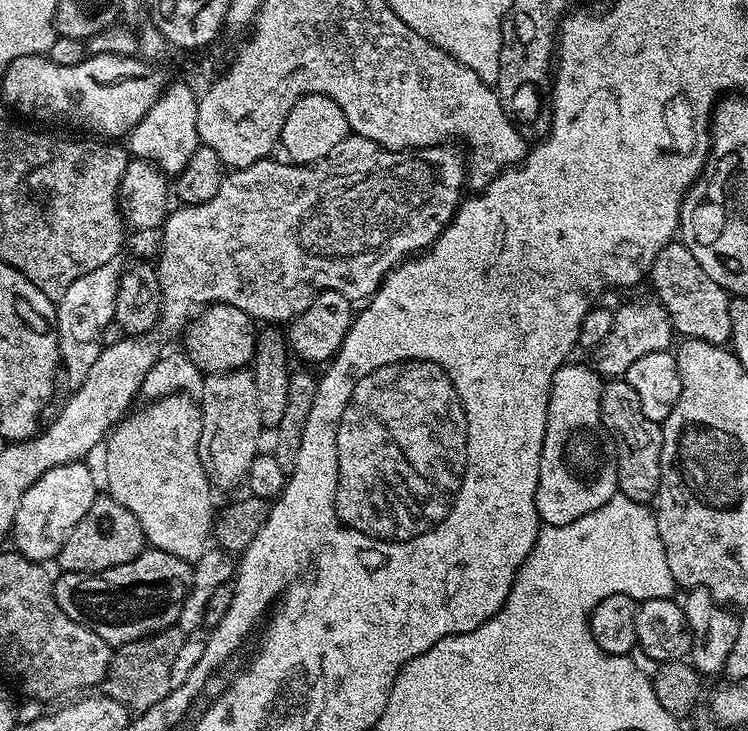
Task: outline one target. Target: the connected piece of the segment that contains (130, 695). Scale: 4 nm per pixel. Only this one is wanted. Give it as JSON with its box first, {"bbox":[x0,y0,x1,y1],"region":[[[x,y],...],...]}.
{"bbox":[105,626,185,714],"region":[[[173,626],[144,639],[119,645],[105,677],[106,694],[138,714],[157,705],[173,689],[170,684],[171,667],[185,641],[181,629]]]}

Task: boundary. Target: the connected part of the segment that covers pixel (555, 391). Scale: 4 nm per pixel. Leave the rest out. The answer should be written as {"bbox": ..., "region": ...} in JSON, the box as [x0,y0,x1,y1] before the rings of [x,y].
{"bbox":[536,362,620,526],"region":[[[566,362],[554,374],[546,414],[546,438],[542,442],[542,454],[540,455],[536,505],[541,521],[547,526],[566,526],[577,518],[582,518],[582,514],[590,514],[598,510],[598,506],[606,506],[610,498],[618,495],[620,486],[616,444],[612,440],[612,435],[604,429],[600,409],[600,395],[605,381],[600,373],[587,363],[584,363],[585,365],[572,363]]]}

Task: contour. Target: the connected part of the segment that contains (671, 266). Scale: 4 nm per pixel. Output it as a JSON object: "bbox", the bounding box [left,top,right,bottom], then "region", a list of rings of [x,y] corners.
{"bbox":[650,242,731,346],"region":[[[683,242],[667,244],[658,253],[654,258],[654,266],[650,273],[650,284],[651,280],[652,288],[656,291],[654,293],[655,299],[668,311],[668,316],[672,319],[673,329],[681,337],[690,340],[705,340],[721,346],[727,345],[731,341],[730,294],[722,286],[718,286],[718,282],[714,282],[714,278],[710,278],[710,274],[706,274],[706,270],[702,270],[702,266],[698,266],[698,258],[694,258],[694,254],[690,254],[690,250]]]}

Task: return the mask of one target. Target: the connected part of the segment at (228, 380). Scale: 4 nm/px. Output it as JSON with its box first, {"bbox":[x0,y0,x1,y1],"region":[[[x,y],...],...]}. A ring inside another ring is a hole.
{"bbox":[198,371,262,490],"region":[[[251,371],[209,373],[204,379],[198,403],[202,414],[199,461],[215,489],[230,490],[247,479],[256,460],[256,447],[260,444],[262,425]]]}

